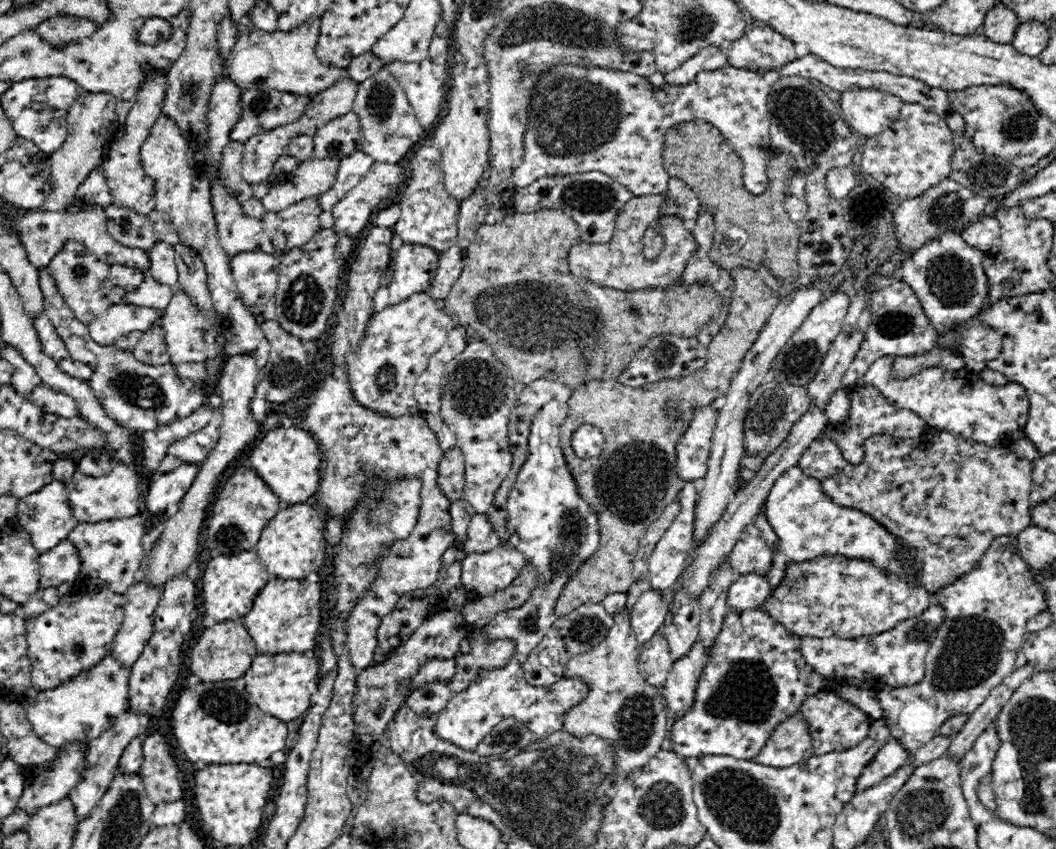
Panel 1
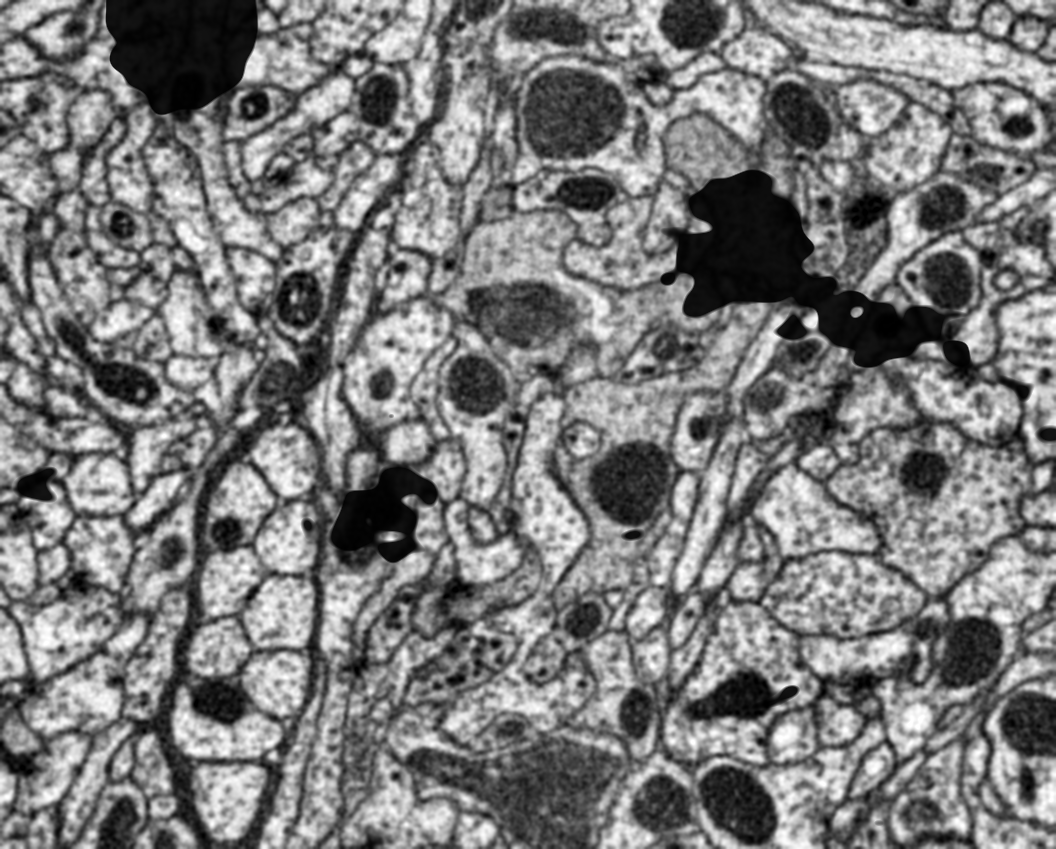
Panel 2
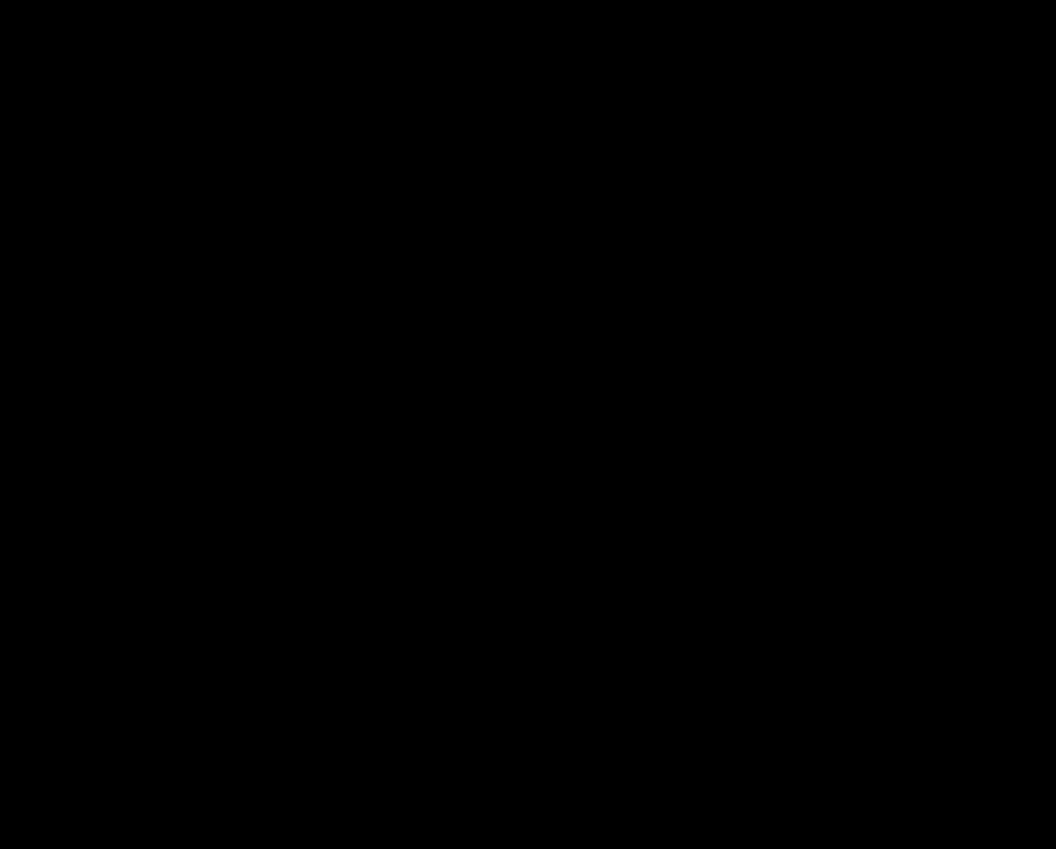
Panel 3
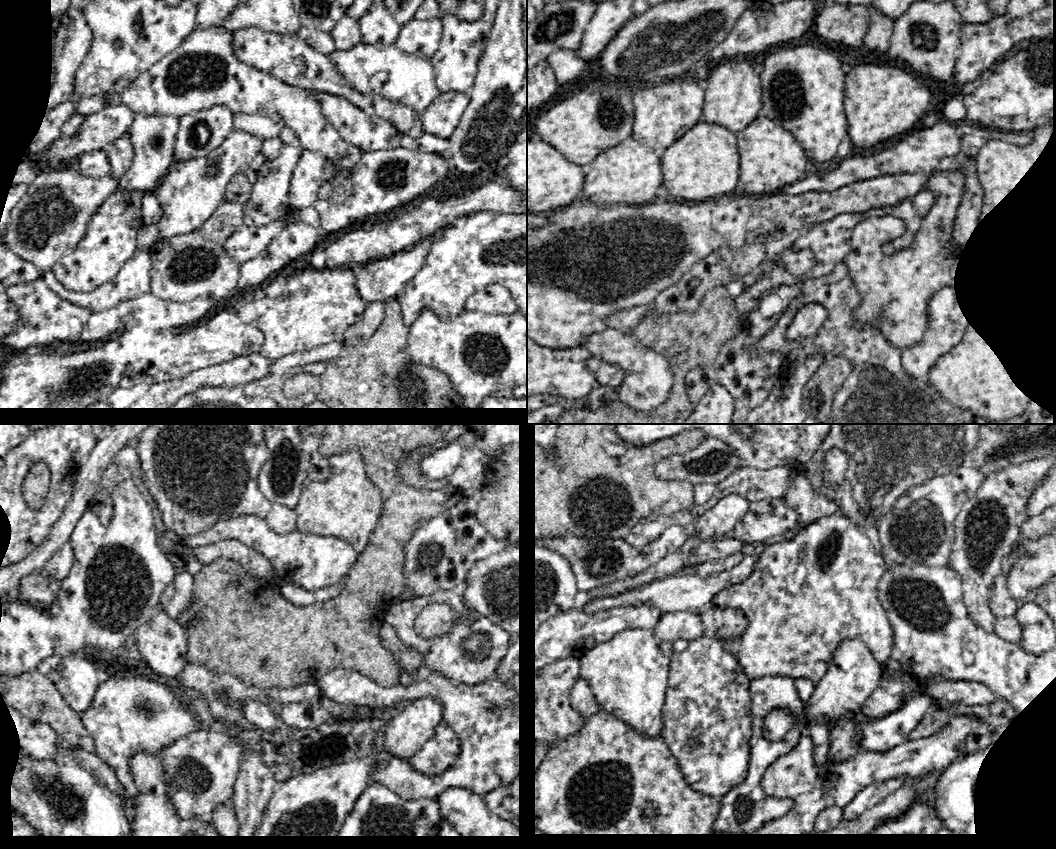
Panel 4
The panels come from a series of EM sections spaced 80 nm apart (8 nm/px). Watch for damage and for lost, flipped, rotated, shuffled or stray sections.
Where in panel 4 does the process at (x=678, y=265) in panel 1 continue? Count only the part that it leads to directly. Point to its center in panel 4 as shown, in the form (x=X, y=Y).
(x=348, y=504)

